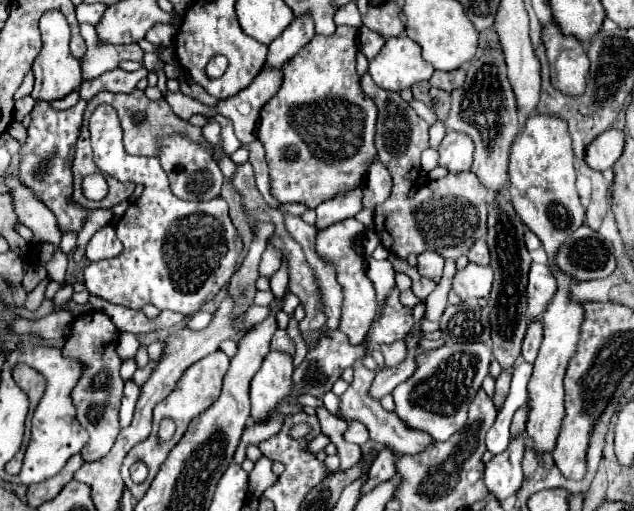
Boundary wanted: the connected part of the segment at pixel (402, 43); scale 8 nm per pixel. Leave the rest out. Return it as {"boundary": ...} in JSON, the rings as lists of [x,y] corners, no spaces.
{"boundary":[[[406,34],[386,40],[368,68],[374,82],[392,92],[410,88],[414,82],[430,80],[434,66],[422,58],[422,48]]]}

